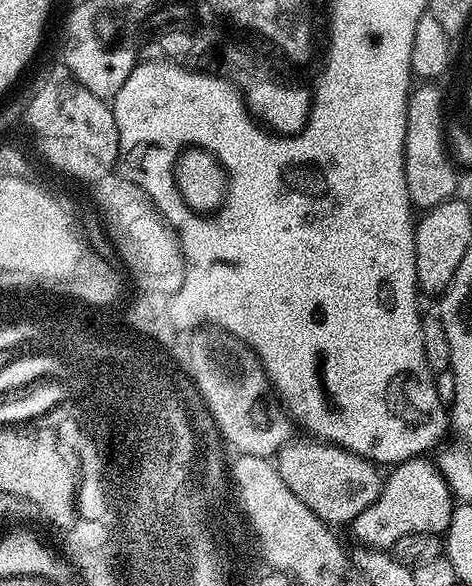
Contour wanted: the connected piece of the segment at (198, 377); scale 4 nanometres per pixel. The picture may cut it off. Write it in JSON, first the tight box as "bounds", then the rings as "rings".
{"bounds":[192,335,296,459],"rings":[[[220,335],[220,341],[204,339],[196,349],[194,349],[194,362],[192,363],[192,373],[194,383],[206,403],[210,415],[214,418],[214,423],[218,427],[221,438],[231,447],[235,447],[235,452],[244,455],[255,455],[256,457],[270,459],[277,456],[278,452],[291,442],[293,431],[296,431],[295,424],[289,414],[284,410],[281,402],[276,398],[271,386],[270,379],[266,375],[264,365],[258,360],[258,352],[246,350],[242,344],[234,343],[234,340],[226,339]]]}

